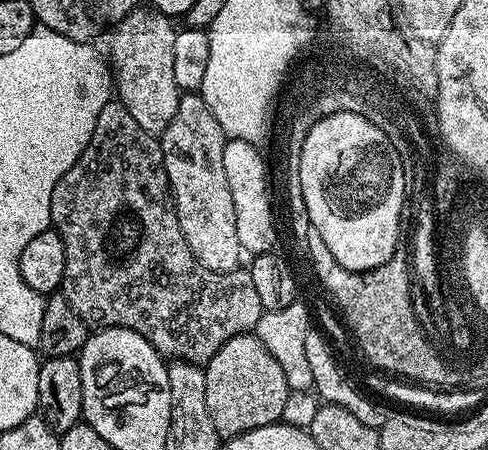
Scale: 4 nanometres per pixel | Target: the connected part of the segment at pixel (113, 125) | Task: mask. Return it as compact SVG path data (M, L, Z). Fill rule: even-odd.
M117 100L107 102L105 108L101 108L101 116L97 116L97 128L93 132L85 152L81 152L81 156L75 161L73 168L69 168L69 172L65 172L65 176L61 176L57 188L53 188L51 226L61 236L65 248L65 270L61 293L69 300L73 312L77 312L77 316L81 316L81 320L87 323L88 327L129 328L133 332L145 336L145 340L149 340L152 348L162 354L164 359L206 364L209 360L213 360L213 356L219 351L221 344L225 344L238 334L252 333L257 320L261 320L264 308L261 299L257 296L257 288L253 288L253 276L250 269L236 268L224 274L213 272L202 266L193 256L189 244L185 244L185 236L181 232L181 224L175 215L171 192L167 184L160 139L156 135L145 132L145 128L141 128L141 124L137 124L137 120L133 120L133 116L129 116L129 112Z

